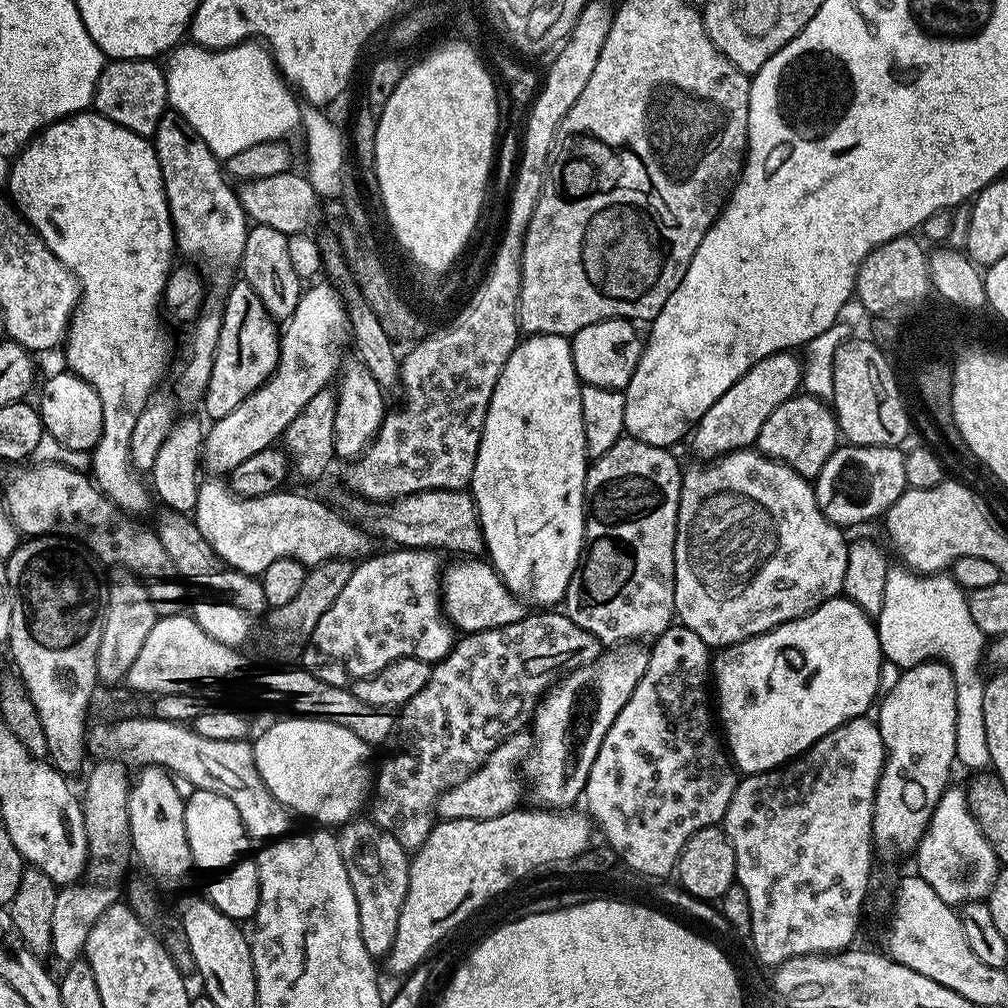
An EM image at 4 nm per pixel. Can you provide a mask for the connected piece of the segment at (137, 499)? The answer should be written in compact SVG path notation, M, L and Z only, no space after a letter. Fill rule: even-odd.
M95 110L75 112L37 132L16 153L6 187L16 211L80 283L80 301L72 311L62 353L67 371L92 384L102 402L102 436L91 451L91 479L125 513L144 512L148 508L148 492L140 481L143 479L130 469L130 434L138 414L142 414L154 389L165 379L174 356L174 344L172 348L160 316L164 287L174 268L172 255L175 257L178 252L153 141L126 130L126 126L118 126L118 122L110 122L110 118Z

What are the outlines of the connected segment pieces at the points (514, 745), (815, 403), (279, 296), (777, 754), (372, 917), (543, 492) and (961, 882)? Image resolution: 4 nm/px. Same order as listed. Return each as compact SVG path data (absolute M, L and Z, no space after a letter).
M520 734L508 737L471 775L437 797L435 815L440 820L485 820L498 818L517 807L521 803L520 784L522 788L522 776L518 769L526 756L526 744L524 748L522 737Z
M797 394L782 402L766 418L762 430L754 445L755 451L769 456L779 464L790 466L802 477L819 476L822 466L830 458L830 454L838 447L838 429L836 413L825 401L807 394Z
M252 224L246 234L246 246L240 259L240 268L244 276L243 283L248 284L262 300L262 306L271 314L273 320L283 322L292 317L294 306L298 306L302 281L294 274L294 266L290 263L290 249L287 248L289 233L274 230L274 226Z
M837 598L835 600L827 600L826 602L822 602L822 606L818 606L814 611L806 613L802 618L798 618L797 620L791 620L790 622L786 622L782 626L778 626L774 630L770 630L769 632L763 632L762 634L758 634L754 638L746 638L742 642L738 642L737 644L731 644L729 648L721 648L719 651L715 653L713 662L712 662L712 680L714 681L714 700L718 705L718 724L722 729L722 739L727 747L728 754L732 758L732 763L736 765L737 773L743 774L744 776L753 776L754 774L758 774L759 772L768 772L772 768L778 768L788 763L790 760L796 759L797 756L800 756L807 750L810 746L814 746L814 742L818 742L822 737L826 734L830 734L835 730L838 726L842 726L846 722L850 722L854 718L858 718L859 716L865 715L869 710L868 707L873 704L877 699L878 693L880 692L880 665L882 663L882 655L879 646L879 634L876 633L876 624L874 623L873 617L865 613L862 609L858 607L852 600L847 598Z
M353 818L339 829L340 853L358 902L362 946L374 958L384 958L390 946L394 946L394 934L398 934L398 914L402 914L402 902L406 900L410 856L398 838L373 824L371 819L360 819Z
M558 334L525 335L502 366L502 374L498 378L498 382L494 386L494 394L490 398L490 406L478 446L478 458L474 462L470 491L476 503L478 518L482 526L487 559L495 568L496 573L504 579L505 586L519 600L523 600L525 605L535 606L540 610L559 605L563 601L566 590L570 586L570 578L577 566L580 565L580 553L584 551L584 483L586 482L590 457L586 450L586 438L582 430L581 387L578 374L574 370L572 342L569 337L559 336Z
M949 786L930 818L924 837L914 853L915 871L942 898L944 904L963 906L984 902L1002 867L990 842L982 834L974 814L968 808L968 794L963 787Z

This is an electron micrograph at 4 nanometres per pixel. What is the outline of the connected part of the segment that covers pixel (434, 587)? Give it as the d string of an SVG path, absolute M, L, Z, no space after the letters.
M397 547L395 550L388 551L392 552L384 552L380 557L373 554L361 559L352 569L350 582L346 582L346 586L342 586L342 594L338 594L338 598L334 598L334 606L330 606L330 610L326 610L326 614L322 614L322 618L318 618L318 626L314 626L314 634L310 634L310 642L305 646L302 657L304 671L314 674L314 678L318 678L330 686L348 688L356 680L366 678L370 674L378 674L378 670L390 666L390 662L394 662L398 658L418 658L433 665L436 661L446 658L446 654L450 654L454 643L454 629L448 623L448 617L444 615L442 607L442 563L440 564L439 558L436 557L439 555L431 548Z

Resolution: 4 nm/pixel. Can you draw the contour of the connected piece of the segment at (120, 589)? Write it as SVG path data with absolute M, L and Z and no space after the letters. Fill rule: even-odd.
M116 570L113 573L106 588L102 642L98 642L96 655L96 678L100 682L123 681L138 650L142 650L142 642L146 642L146 634L150 634L150 626L158 619L157 607L148 597L148 589L143 583L131 572Z

